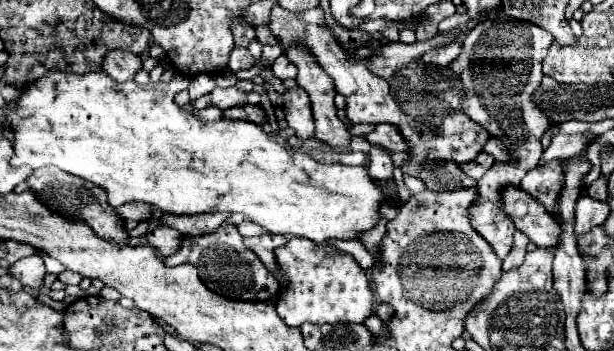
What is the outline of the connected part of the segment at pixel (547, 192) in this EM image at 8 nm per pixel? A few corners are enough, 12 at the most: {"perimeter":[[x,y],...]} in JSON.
{"perimeter":[[560,159],[530,169],[520,183],[552,215],[564,180]]}

